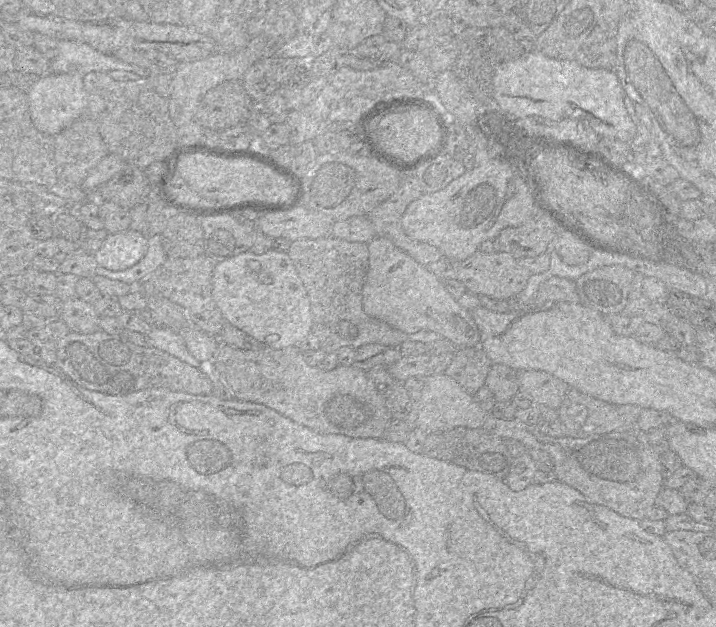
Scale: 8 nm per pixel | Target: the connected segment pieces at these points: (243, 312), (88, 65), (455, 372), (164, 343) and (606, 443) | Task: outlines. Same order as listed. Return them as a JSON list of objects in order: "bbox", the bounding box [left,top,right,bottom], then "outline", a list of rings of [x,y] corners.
[{"bbox":[212,249,311,349],"outline":[[[270,249],[263,254],[247,251],[215,264],[212,296],[226,324],[230,324],[261,344],[283,349],[297,344],[311,332],[311,305],[307,290],[287,252]]]},{"bbox":[50,40,144,81],"outline":[[[70,40],[58,41],[57,55],[50,61],[50,72],[78,73],[82,76],[90,72],[104,72],[116,81],[141,79],[144,70],[103,54],[86,43]]]},{"bbox":[444,346,492,395],"outline":[[[480,346],[457,348],[444,374],[473,395],[484,386],[492,364]]]},{"bbox":[147,327,213,381],"outline":[[[151,327],[147,334],[149,347],[166,352],[186,364],[200,369],[213,381],[213,361],[199,362],[187,350],[180,333],[168,328]]]},{"bbox":[482,413,664,522],"outline":[[[489,413],[482,428],[501,439],[517,440],[527,449],[548,453],[553,460],[556,480],[579,491],[588,502],[606,506],[639,522],[647,518],[664,487],[661,455],[651,446],[647,432],[638,427],[585,438],[555,438],[541,433],[535,425],[516,418],[495,418]]]}]

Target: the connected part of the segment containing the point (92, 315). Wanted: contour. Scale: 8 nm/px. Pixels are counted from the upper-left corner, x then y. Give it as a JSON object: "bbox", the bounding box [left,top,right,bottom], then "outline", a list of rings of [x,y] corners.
{"bbox":[58,297,98,334],"outline":[[[73,297],[63,301],[60,305],[58,318],[61,319],[70,331],[88,334],[98,329],[98,318],[93,305]]]}

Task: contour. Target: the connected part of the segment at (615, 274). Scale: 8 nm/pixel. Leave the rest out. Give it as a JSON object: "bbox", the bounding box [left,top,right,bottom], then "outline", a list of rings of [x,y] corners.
{"bbox":[575,265,644,316],"outline":[[[611,265],[586,272],[575,280],[575,285],[580,303],[605,316],[621,313],[626,305],[641,297],[644,278],[641,273],[622,265]]]}

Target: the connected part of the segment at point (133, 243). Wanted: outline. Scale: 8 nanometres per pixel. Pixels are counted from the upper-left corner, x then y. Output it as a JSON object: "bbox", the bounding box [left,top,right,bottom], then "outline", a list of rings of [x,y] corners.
{"bbox":[94,228,148,271],"outline":[[[129,228],[108,234],[94,258],[102,268],[122,271],[137,264],[145,256],[147,248],[148,238]]]}

